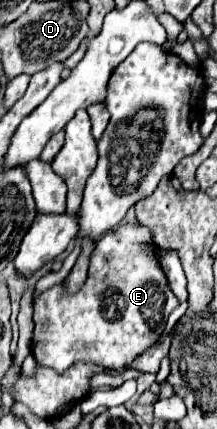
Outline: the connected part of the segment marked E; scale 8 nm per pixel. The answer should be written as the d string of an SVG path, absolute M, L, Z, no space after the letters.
M124 224L98 240L98 250L90 258L90 272L84 288L76 294L66 294L62 286L52 286L34 300L34 338L32 354L38 364L56 372L66 372L76 362L92 362L98 366L124 370L128 368L146 348L150 348L162 334L170 312L178 306L176 296L170 292L166 278L162 276L150 230L146 226Z

